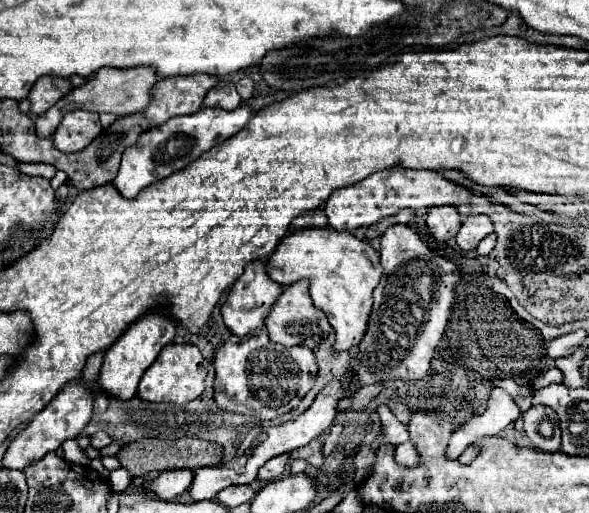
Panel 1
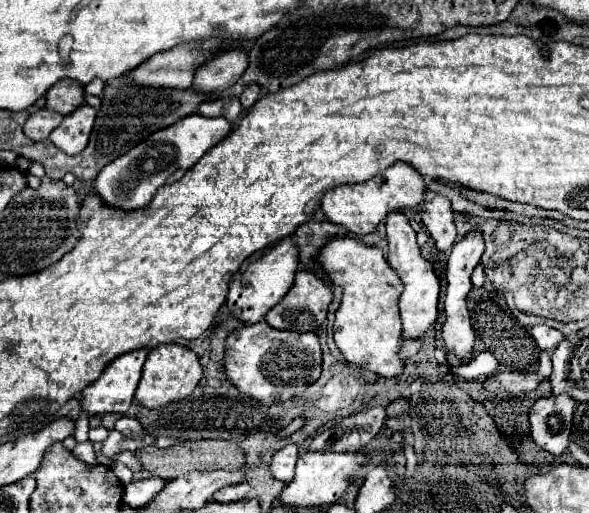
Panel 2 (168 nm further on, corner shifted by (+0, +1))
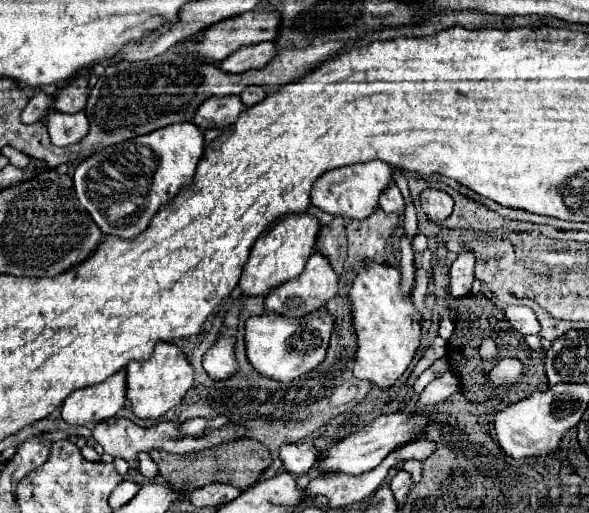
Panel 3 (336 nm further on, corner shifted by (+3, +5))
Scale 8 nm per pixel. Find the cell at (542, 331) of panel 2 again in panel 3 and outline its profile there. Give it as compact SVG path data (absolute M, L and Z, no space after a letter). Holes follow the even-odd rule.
M506 307L504 315L510 325L522 335L540 335L540 323L528 307Z

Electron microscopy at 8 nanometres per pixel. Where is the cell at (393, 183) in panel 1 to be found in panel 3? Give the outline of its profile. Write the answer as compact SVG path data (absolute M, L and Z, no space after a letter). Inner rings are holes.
M368 161L328 171L324 177L320 177L318 183L314 183L310 201L330 215L340 215L344 219L368 219L368 215L372 215L372 211L378 207L378 199L384 187L388 187L388 183L394 183L392 171L392 165L384 161Z

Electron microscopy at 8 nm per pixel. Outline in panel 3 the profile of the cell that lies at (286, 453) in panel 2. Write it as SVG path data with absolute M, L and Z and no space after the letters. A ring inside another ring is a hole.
M284 443L284 447L280 447L278 453L282 465L286 467L286 473L300 477L314 467L318 449L312 443Z

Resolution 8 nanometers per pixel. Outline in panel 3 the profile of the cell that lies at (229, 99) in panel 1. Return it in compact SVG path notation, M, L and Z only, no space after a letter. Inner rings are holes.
M224 95L224 97L212 97L206 99L194 113L192 123L196 123L200 129L218 129L218 127L228 127L236 123L238 115L246 109L240 97Z

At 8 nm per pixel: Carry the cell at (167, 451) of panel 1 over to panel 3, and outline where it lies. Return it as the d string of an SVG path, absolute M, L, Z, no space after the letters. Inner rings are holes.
M234 439L232 443L220 443L216 447L204 449L200 453L188 453L188 455L174 455L166 451L150 451L152 461L158 465L158 473L164 477L164 481L172 485L180 483L192 483L192 487L202 487L206 483L230 483L238 489L248 489L254 485L260 477L260 473L270 465L270 455L266 447L262 447L256 441L250 439Z

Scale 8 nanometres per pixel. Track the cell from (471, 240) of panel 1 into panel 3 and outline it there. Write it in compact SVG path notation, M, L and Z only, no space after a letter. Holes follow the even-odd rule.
M462 251L450 265L450 293L454 297L462 297L470 293L474 281L474 263L476 263L474 253Z

